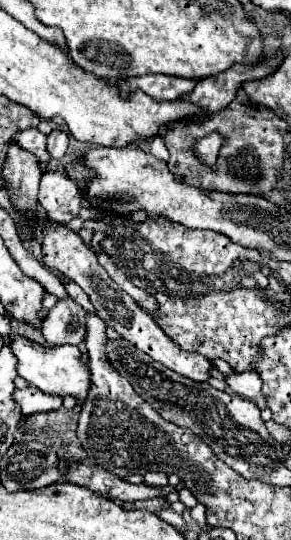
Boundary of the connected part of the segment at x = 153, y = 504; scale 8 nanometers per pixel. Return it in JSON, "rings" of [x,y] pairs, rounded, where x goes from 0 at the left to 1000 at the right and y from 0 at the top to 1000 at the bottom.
{"rings":[[[491,924],[491,928],[457,928],[457,931],[423,931],[423,939],[430,943],[512,943],[540,950],[560,931],[567,931],[560,924]]]}

